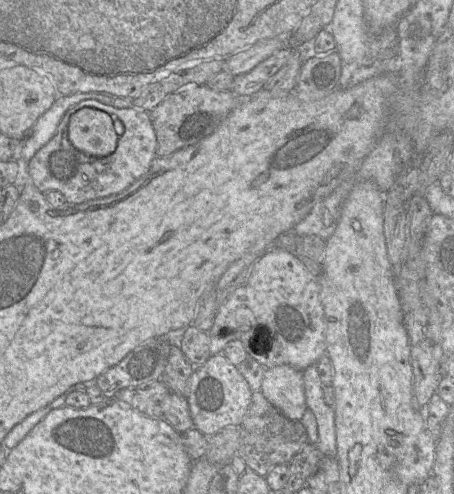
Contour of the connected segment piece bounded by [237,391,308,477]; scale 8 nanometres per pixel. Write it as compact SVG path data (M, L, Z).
M252 391L252 400L240 429L240 444L237 455L250 469L260 476L266 475L279 464L289 464L292 458L308 443L306 429L300 421L282 415L262 394Z

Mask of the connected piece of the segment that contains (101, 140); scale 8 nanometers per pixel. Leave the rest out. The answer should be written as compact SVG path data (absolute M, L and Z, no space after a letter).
M84 107L71 116L68 138L77 150L101 158L115 151L119 136L111 115L96 108Z

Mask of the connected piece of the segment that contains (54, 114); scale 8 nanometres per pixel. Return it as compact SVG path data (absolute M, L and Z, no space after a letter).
M75 93L58 95L52 106L43 113L31 127L31 136L23 140L21 159L29 163L33 156L46 145L56 134L58 125L66 111L82 100L96 99L104 104L112 105L117 96L100 93Z

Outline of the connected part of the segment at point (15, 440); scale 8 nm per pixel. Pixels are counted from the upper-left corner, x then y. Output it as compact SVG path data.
M81 382L71 386L61 396L56 398L46 407L30 414L22 422L15 425L3 440L3 447L11 450L17 446L26 435L53 409L58 409L65 404L67 396L72 392L86 392L87 387L93 382Z

